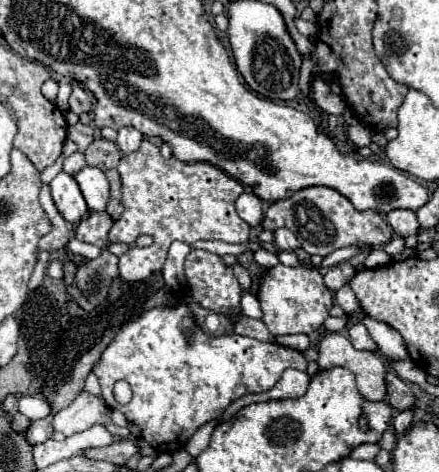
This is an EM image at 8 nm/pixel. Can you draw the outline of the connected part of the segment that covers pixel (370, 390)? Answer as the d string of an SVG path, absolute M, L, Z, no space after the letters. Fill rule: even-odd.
M328 334L318 348L318 366L320 370L330 370L336 366L344 366L354 372L356 384L360 394L370 400L378 402L386 398L386 382L384 382L384 358L380 352L356 350L350 340L342 334Z

